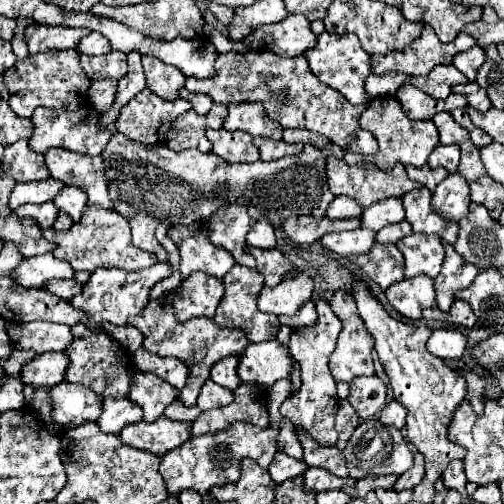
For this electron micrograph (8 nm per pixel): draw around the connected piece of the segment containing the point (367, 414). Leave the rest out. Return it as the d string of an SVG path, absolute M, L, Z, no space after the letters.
M368 376L368 378L354 378L350 382L350 394L348 402L356 408L360 420L368 420L376 416L386 400L386 384L378 376Z

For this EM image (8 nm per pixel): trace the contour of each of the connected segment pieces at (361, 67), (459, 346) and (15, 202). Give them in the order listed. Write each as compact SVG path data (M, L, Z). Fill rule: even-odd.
M322 32L318 36L318 44L308 50L306 54L306 60L310 64L310 70L312 74L336 88L344 98L348 98L348 102L352 104L366 104L370 100L368 92L364 90L364 82L370 74L370 54L366 54L358 42L358 38L354 34L330 34L330 32Z
M442 328L430 336L426 346L434 356L438 356L442 360L460 360L468 346L468 338L458 330Z
M46 178L46 180L36 180L36 182L18 182L12 190L10 196L10 208L16 210L22 204L44 204L54 200L56 194L60 194L60 190L64 188L62 182L56 182L54 178Z

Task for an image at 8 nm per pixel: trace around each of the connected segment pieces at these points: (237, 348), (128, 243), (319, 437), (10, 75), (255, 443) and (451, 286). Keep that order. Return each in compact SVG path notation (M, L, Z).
M178 288L164 292L156 300L150 300L148 306L142 310L142 314L138 314L136 318L130 318L128 324L142 330L144 348L148 352L158 354L158 356L174 356L174 358L182 360L188 366L188 382L180 390L178 398L184 402L184 406L192 408L192 406L196 406L196 398L198 398L198 392L200 392L202 384L210 378L210 368L218 360L222 360L222 358L226 358L230 354L240 356L248 346L248 338L246 338L244 330L220 328L220 326L216 326L216 322L212 322L212 318L210 320L190 318L188 322L176 322L174 320L176 314L172 314L172 300L174 300L176 292L178 292Z
M86 206L86 212L82 214L80 222L76 222L70 230L58 232L54 228L48 228L44 230L44 238L58 244L54 256L66 260L76 272L80 270L94 272L96 268L122 268L134 272L148 268L156 262L154 254L148 254L132 244L128 220L114 210L104 210L100 206Z
M318 298L316 302L318 320L312 326L302 326L292 330L292 338L288 342L288 348L294 356L294 360L300 364L300 376L302 376L302 388L292 398L284 400L280 406L280 414L290 418L294 426L302 426L304 432L310 436L316 436L316 442L322 446L334 446L338 440L338 434L334 430L334 416L338 410L338 396L336 396L336 382L328 368L328 356L336 348L336 340L340 334L340 320L332 312L330 304L324 298Z
M48 50L48 52L30 54L26 60L16 62L12 70L4 72L4 84L8 86L10 92L8 100L10 108L18 116L28 118L38 106L66 108L66 110L84 106L90 88L90 78L84 74L76 50Z
M234 422L228 430L220 434L206 434L184 442L180 448L170 450L162 456L160 474L170 494L180 494L182 490L194 490L200 496L206 496L212 486L224 486L224 482L236 482L240 478L240 462L244 458L256 460L264 470L272 464L272 458L278 450L278 428L268 426L248 426L248 422Z
M442 242L442 246L446 250L446 258L444 258L442 272L434 280L434 290L436 290L438 308L446 312L450 310L456 292L472 284L472 280L478 274L478 268L464 262L464 258L460 258L460 254L456 254L456 250L448 242Z

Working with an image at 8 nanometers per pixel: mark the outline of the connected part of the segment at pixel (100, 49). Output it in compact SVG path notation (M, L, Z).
M90 32L78 44L78 52L82 54L108 54L110 50L110 42L100 32Z

